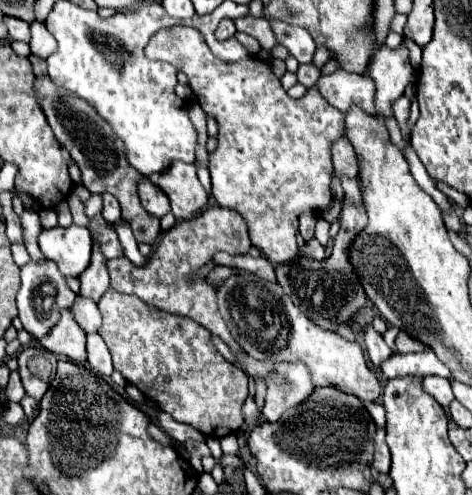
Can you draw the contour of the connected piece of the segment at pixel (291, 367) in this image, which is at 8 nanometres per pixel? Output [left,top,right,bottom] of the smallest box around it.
[242,355,314,423]

